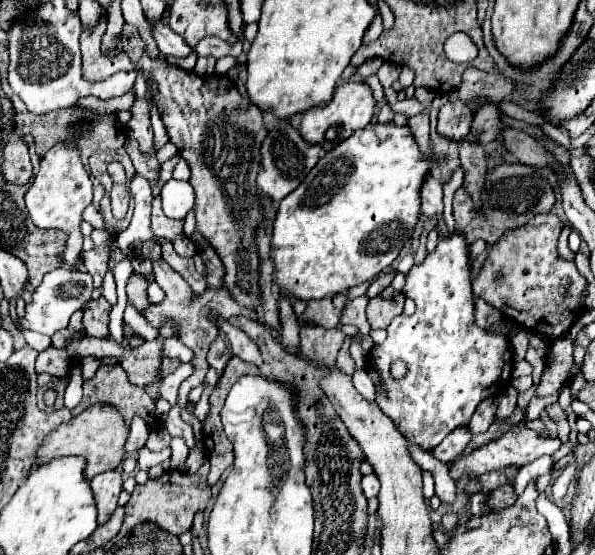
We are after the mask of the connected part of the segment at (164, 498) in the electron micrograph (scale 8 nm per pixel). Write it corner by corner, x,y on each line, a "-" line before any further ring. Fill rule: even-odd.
205,463
193,475
185,475
181,471
169,469
159,479
151,479
143,485
137,485
131,499
125,505
125,519
123,519
123,525
121,525
121,531
117,537
125,537
131,527
135,527
137,523
143,523
143,521
151,521
151,523
159,525
159,529
163,529
171,535
177,535
177,537
181,533
189,531
191,523
193,523
193,515
197,511
203,511
211,499
211,487
207,485
207,473
209,473
209,463

